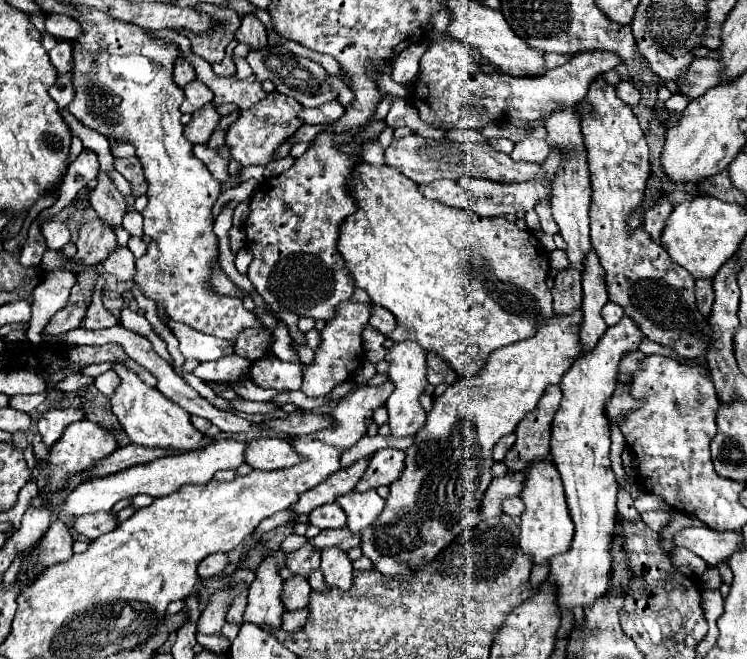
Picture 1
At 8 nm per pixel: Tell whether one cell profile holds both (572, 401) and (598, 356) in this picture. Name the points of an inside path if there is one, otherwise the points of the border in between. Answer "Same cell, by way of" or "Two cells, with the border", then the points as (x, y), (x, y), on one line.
Same cell, by way of (593, 383)

